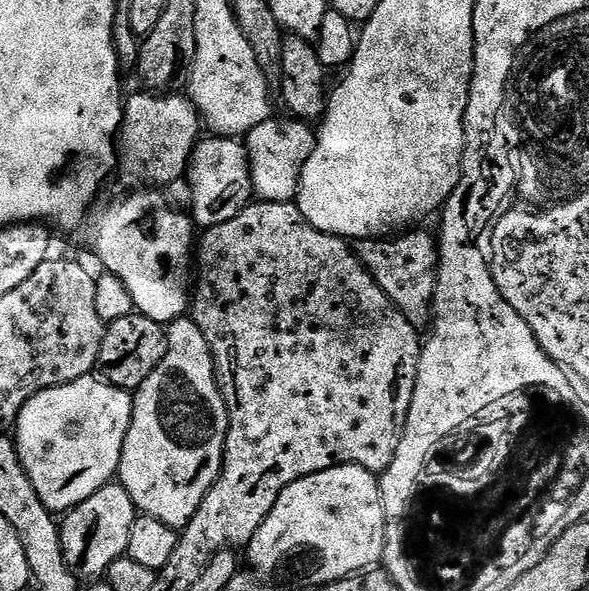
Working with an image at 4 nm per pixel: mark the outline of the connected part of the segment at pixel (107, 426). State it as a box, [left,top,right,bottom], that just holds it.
[14,375,133,514]

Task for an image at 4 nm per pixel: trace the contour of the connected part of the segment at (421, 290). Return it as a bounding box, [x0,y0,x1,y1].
[355,230,440,326]

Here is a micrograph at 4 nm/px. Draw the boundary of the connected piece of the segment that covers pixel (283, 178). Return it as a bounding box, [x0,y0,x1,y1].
[246,118,316,202]

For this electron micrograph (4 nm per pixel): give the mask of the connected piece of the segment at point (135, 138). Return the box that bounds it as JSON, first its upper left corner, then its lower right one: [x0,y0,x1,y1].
[118,90,202,186]

